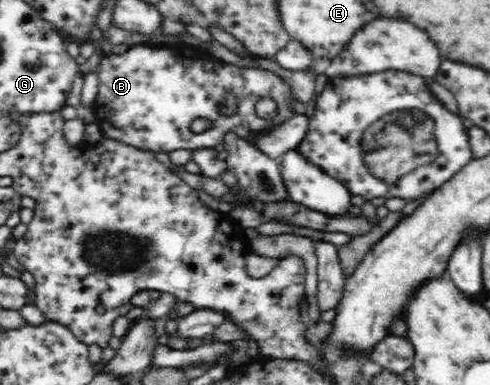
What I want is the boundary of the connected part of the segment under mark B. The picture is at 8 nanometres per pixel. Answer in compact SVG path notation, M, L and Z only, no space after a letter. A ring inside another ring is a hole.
M183 43L166 46L133 45L122 54L103 54L95 69L98 75L98 94L93 103L95 122L104 137L115 139L141 150L151 152L171 152L177 149L215 147L224 140L226 133L241 124L247 124L251 130L264 133L295 115L290 103L296 100L289 85L279 76L261 68L239 68L211 55L199 55L194 47ZM225 93L233 93L237 99L235 114L225 115L219 109L225 107ZM261 97L271 97L277 103L277 114L271 119L263 119L255 112L255 103ZM195 119L209 119L212 127L200 133L191 130Z

